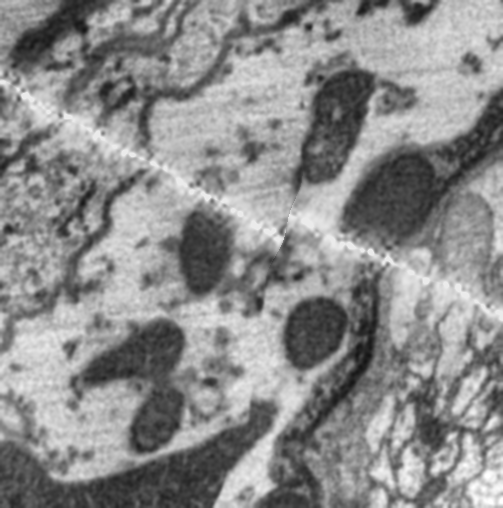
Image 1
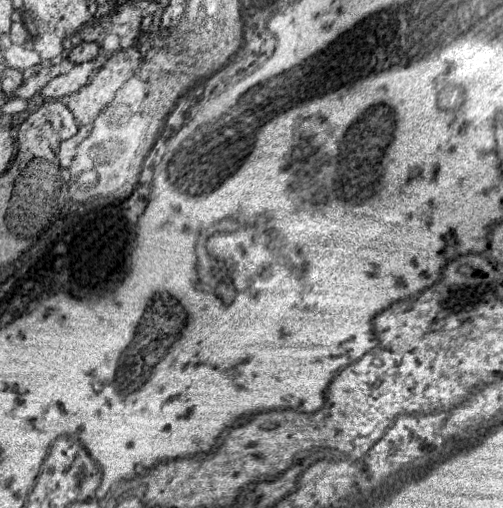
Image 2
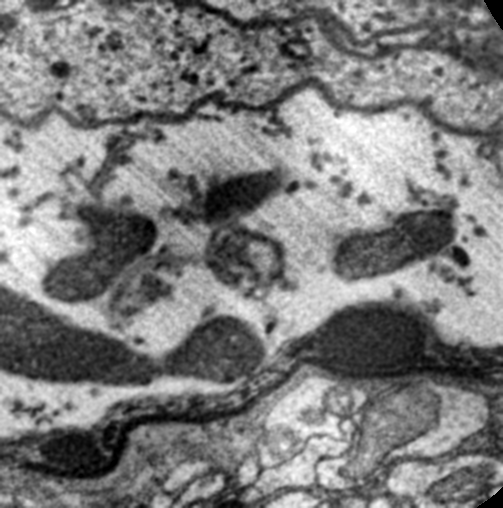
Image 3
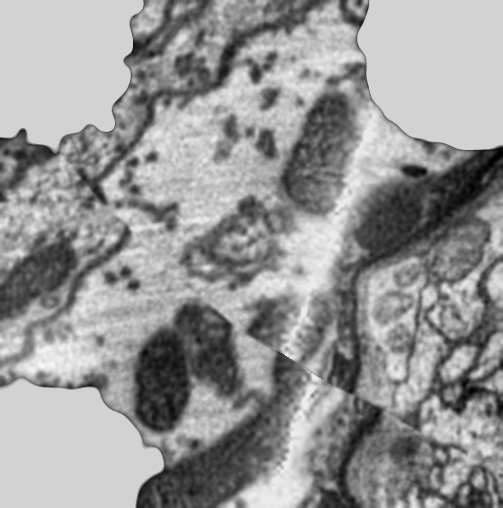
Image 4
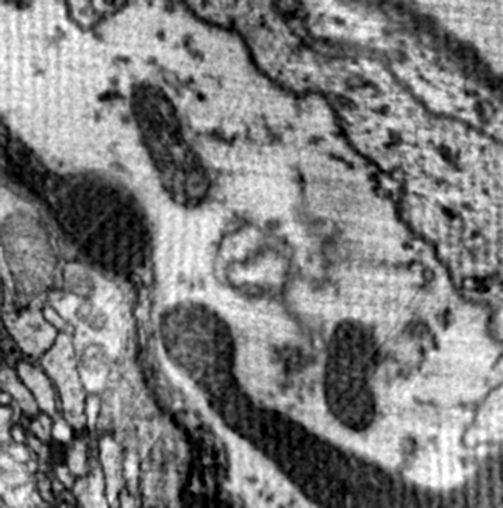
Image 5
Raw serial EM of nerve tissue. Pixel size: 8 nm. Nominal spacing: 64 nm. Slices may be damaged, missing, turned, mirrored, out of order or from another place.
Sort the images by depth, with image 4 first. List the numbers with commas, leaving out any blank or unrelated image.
4, 2, 5, 3, 1

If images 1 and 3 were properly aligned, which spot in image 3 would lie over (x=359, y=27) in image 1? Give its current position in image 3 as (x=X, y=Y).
(x=483, y=195)

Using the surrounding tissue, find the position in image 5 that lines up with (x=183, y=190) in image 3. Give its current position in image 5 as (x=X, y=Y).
(x=350, y=267)

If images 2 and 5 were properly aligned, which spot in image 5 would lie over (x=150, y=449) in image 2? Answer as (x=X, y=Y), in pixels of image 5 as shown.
(x=184, y=31)

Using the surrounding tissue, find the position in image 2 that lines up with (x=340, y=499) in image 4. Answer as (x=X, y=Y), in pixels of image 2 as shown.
(x=245, y=9)

